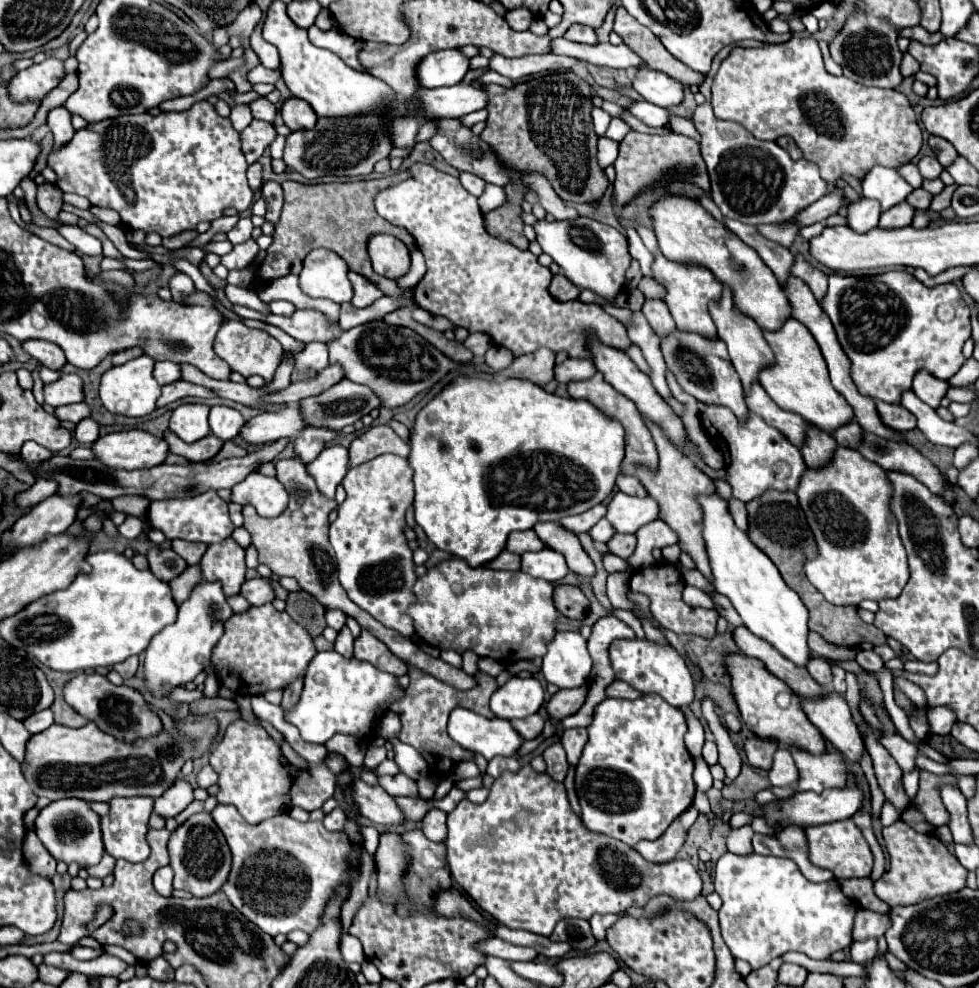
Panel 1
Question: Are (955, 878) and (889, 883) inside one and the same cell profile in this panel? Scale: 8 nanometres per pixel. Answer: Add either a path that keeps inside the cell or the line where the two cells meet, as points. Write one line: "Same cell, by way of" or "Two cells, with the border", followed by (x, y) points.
Same cell, by way of (927, 890)

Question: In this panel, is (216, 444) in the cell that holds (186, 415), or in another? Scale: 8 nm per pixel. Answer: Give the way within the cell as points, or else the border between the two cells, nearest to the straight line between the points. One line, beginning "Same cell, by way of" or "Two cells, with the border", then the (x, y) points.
Two cells, with the border (169, 430), (185, 443), (196, 443), (211, 434)

